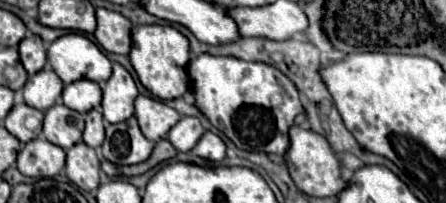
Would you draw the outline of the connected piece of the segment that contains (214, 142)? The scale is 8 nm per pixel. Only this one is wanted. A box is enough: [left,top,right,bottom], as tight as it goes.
[192,132,226,162]

